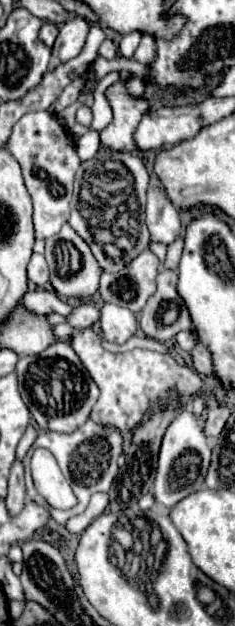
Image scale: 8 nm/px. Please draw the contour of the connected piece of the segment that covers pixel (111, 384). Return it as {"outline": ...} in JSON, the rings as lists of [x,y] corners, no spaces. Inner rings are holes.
{"outline":[[[93,328],[75,330],[71,336],[71,346],[101,390],[99,400],[91,410],[91,420],[103,426],[113,426],[121,432],[137,428],[143,416],[151,410],[151,406],[159,404],[161,398],[167,398],[171,394],[195,396],[203,388],[201,376],[193,368],[181,366],[169,354],[151,352],[145,348],[135,348],[121,354],[111,354],[103,350],[97,332],[93,332]]]}

